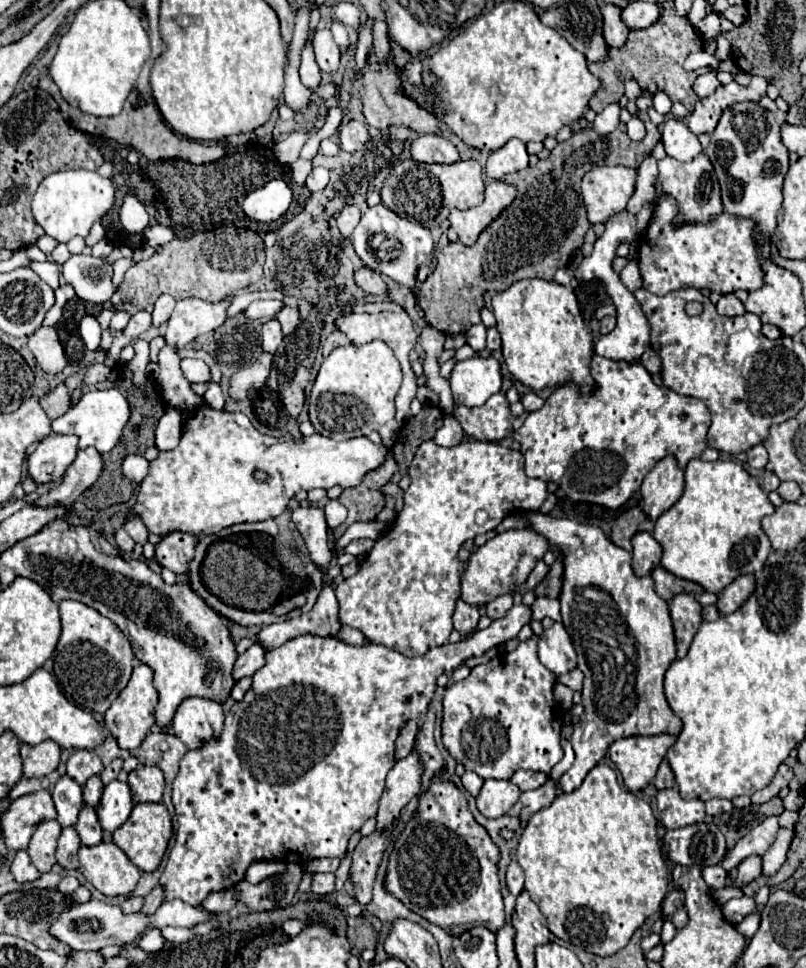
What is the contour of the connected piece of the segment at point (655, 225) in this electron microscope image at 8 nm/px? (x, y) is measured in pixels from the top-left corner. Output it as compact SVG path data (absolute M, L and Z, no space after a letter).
M659 196L653 220L639 238L639 268L643 288L665 296L681 288L707 288L717 294L731 294L739 288L757 290L763 286L763 270L753 240L753 222L723 212L709 224L673 224L677 202Z

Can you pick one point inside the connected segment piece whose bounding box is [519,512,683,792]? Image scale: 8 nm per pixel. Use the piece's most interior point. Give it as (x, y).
(622, 632)

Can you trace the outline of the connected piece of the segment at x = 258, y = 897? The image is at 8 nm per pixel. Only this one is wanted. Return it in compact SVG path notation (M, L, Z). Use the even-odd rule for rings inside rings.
M287 862L287 870L283 874L273 874L259 884L249 884L247 880L243 880L235 888L239 890L239 900L253 912L287 908L293 902L301 876L301 866L297 862Z

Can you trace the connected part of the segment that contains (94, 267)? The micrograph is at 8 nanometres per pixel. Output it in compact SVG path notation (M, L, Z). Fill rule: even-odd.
M75 254L63 264L61 274L67 284L73 286L75 294L85 302L103 304L115 292L111 282L113 266L105 258Z

